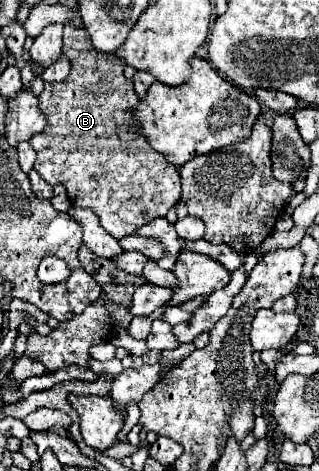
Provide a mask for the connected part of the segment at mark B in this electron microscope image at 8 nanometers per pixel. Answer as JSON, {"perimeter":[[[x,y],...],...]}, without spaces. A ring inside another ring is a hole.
{"perimeter":[[[65,25],[63,53],[65,53],[65,57],[71,61],[71,73],[67,75],[67,79],[63,79],[63,81],[59,81],[59,83],[49,83],[49,85],[45,85],[43,93],[39,95],[39,109],[43,111],[47,125],[45,125],[43,133],[35,135],[35,137],[29,141],[29,143],[33,145],[33,149],[37,151],[35,171],[39,171],[41,177],[45,177],[51,185],[65,185],[67,197],[71,199],[73,205],[91,207],[91,209],[99,215],[101,225],[107,229],[107,233],[111,233],[115,239],[133,235],[133,233],[137,233],[137,229],[143,227],[145,223],[151,223],[151,221],[157,219],[157,217],[165,217],[167,211],[181,199],[181,177],[179,177],[179,169],[173,169],[171,163],[165,163],[165,157],[157,155],[157,151],[153,151],[153,149],[145,143],[145,139],[141,139],[141,135],[133,135],[133,107],[137,107],[139,97],[137,97],[137,93],[133,91],[133,83],[131,83],[129,79],[125,79],[125,75],[123,75],[125,63],[121,63],[121,59],[117,59],[115,55],[105,55],[105,53],[97,51],[97,49],[91,45],[89,33],[87,33],[85,29],[77,29],[77,27],[73,27],[73,25]]]}

